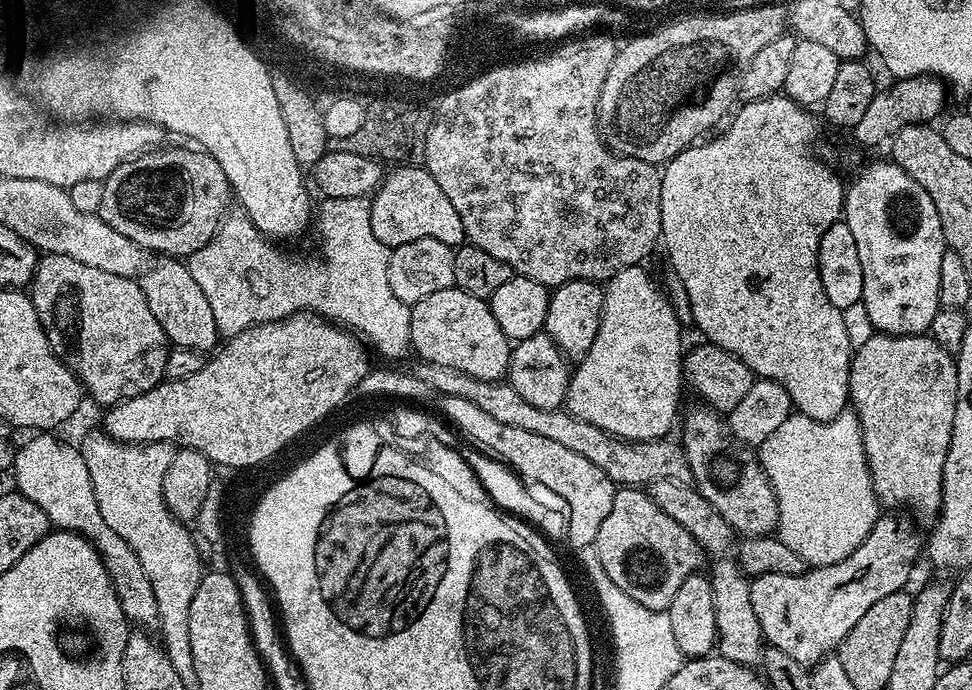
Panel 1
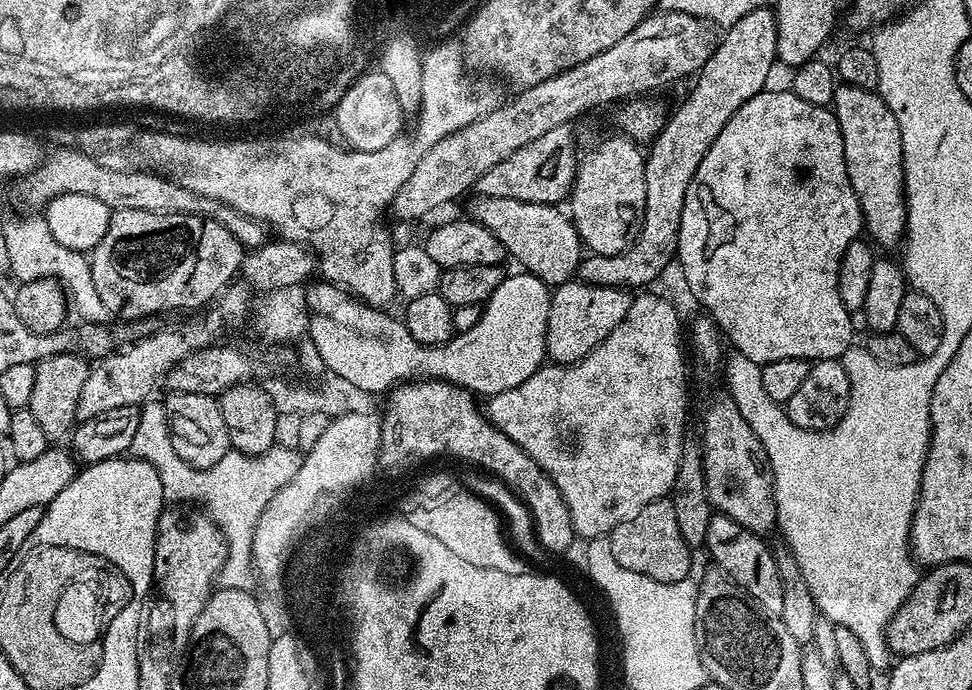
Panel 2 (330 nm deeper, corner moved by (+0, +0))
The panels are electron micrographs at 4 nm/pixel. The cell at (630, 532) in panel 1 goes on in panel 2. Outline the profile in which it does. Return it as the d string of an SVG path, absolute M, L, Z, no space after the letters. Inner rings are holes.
M671 499L655 500L647 504L634 518L626 518L608 536L610 550L614 554L614 562L618 566L626 566L626 570L634 570L634 574L642 574L646 578L654 578L654 582L682 582L689 579L692 568L693 549L682 538L678 531L678 521L674 514Z

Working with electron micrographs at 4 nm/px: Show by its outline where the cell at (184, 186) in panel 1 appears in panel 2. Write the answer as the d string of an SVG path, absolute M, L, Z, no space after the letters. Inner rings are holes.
M115 210L109 215L106 234L90 253L95 289L102 305L113 317L144 320L159 312L184 312L187 308L211 305L237 279L246 250L222 226L203 216L154 214L151 210Z

